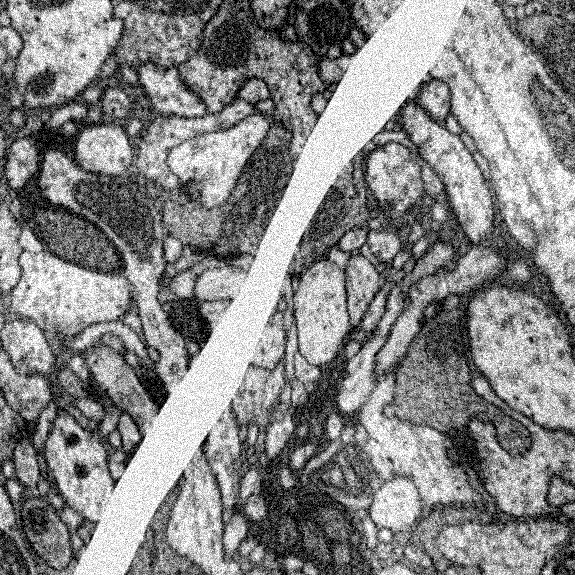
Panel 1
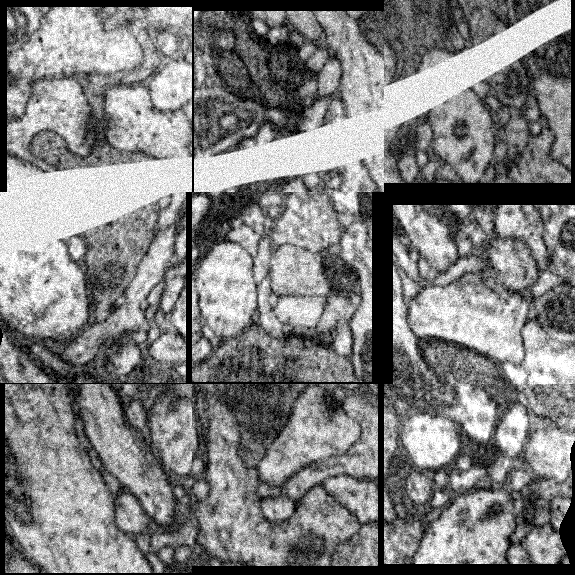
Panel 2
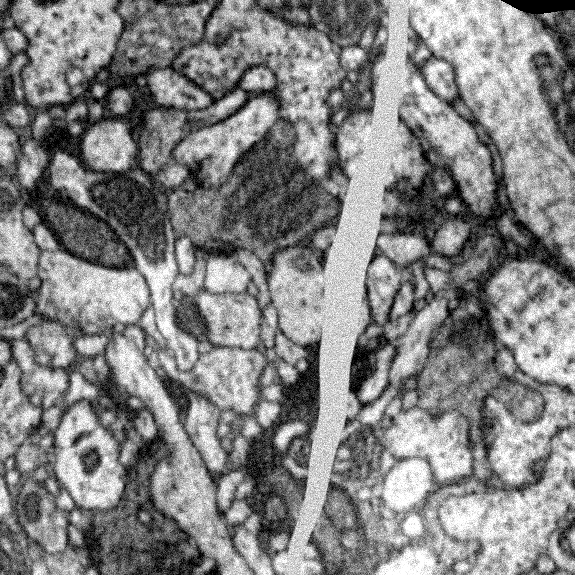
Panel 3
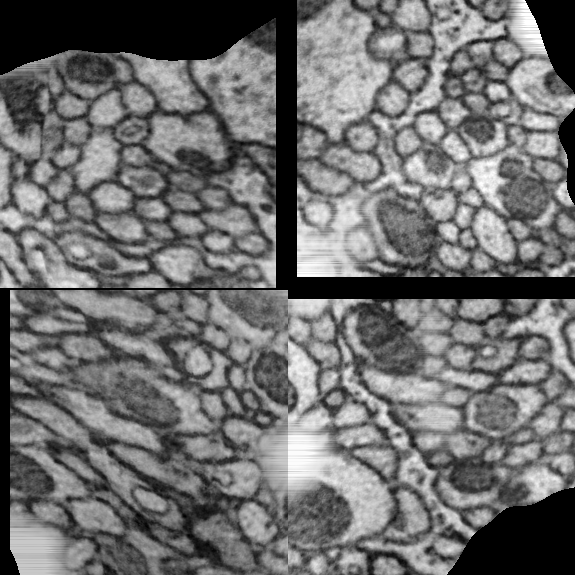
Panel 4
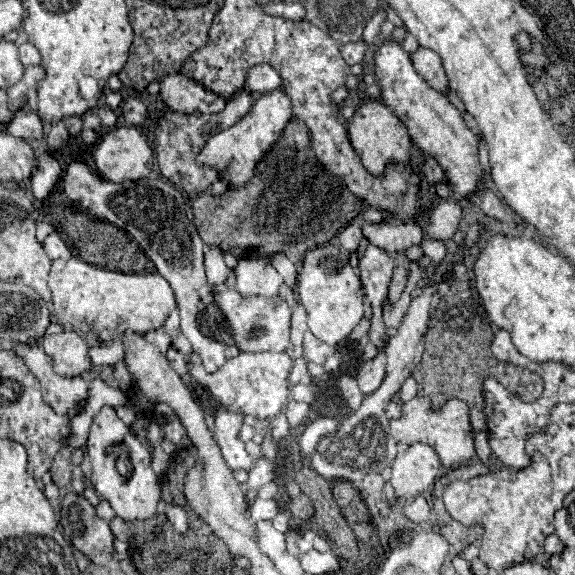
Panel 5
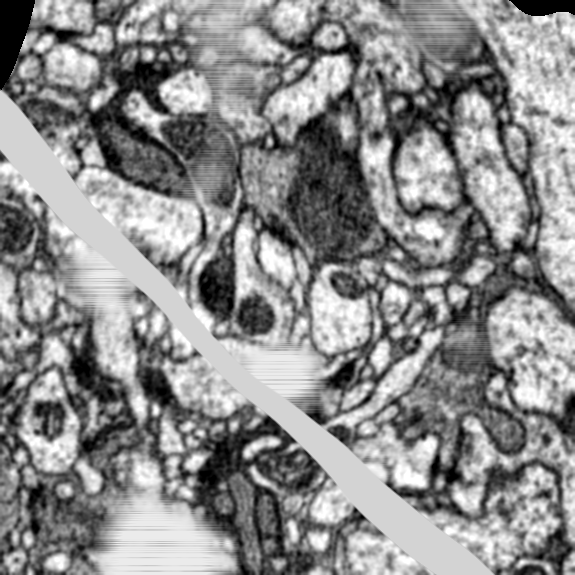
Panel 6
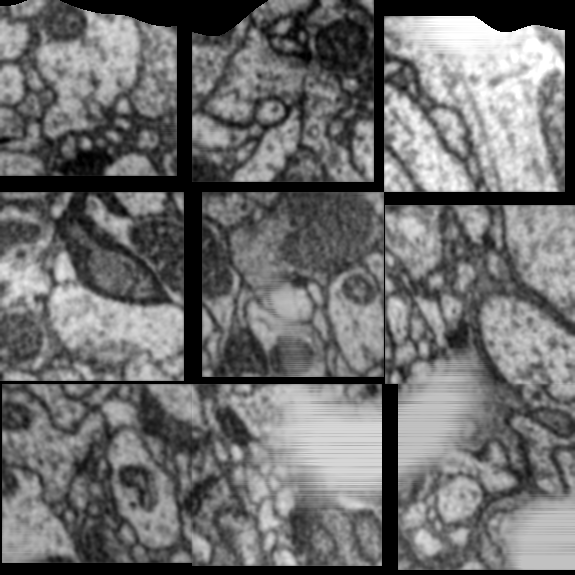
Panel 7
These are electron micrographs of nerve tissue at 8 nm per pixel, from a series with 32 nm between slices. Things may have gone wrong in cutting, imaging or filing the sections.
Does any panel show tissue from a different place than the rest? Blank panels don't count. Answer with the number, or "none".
4

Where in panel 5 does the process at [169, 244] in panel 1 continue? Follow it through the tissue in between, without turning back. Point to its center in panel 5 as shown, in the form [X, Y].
[258, 324]

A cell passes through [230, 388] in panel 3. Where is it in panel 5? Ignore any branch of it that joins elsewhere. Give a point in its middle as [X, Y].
[258, 385]

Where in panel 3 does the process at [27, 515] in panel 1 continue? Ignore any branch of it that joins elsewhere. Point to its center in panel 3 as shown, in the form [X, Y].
[45, 523]

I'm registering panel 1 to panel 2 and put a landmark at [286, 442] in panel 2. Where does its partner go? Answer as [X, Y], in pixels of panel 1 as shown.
[242, 149]

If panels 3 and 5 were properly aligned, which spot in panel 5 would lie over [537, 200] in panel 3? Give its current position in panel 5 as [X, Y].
[524, 180]

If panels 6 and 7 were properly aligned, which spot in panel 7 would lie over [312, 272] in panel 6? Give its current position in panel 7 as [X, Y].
[328, 291]

